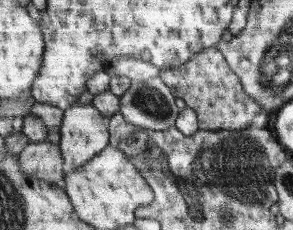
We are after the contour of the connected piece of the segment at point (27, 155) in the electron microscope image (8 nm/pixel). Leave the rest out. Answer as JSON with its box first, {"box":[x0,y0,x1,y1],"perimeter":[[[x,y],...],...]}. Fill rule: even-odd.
{"box":[19,140,66,188],"perimeter":[[[49,140],[29,143],[19,156],[21,170],[39,180],[53,182],[61,188],[66,186],[65,158],[60,145],[52,144]]]}

